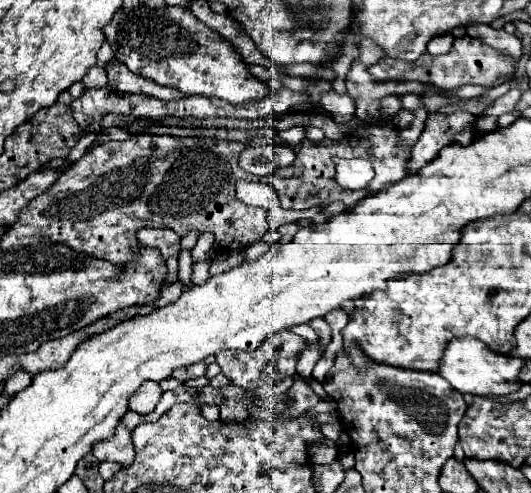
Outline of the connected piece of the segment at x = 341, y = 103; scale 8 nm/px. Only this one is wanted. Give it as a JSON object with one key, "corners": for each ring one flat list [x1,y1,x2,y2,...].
{"corners":[[334,90,326,92,320,100,320,108,330,112,336,120,354,120,356,118,356,102,348,94,336,94]]}

